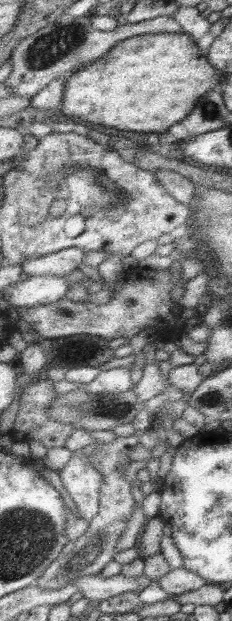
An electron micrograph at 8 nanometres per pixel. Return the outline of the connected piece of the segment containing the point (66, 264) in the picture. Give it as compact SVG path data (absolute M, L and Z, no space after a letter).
M66 247L48 255L26 259L20 265L27 276L68 275L84 259L85 251L79 247Z

